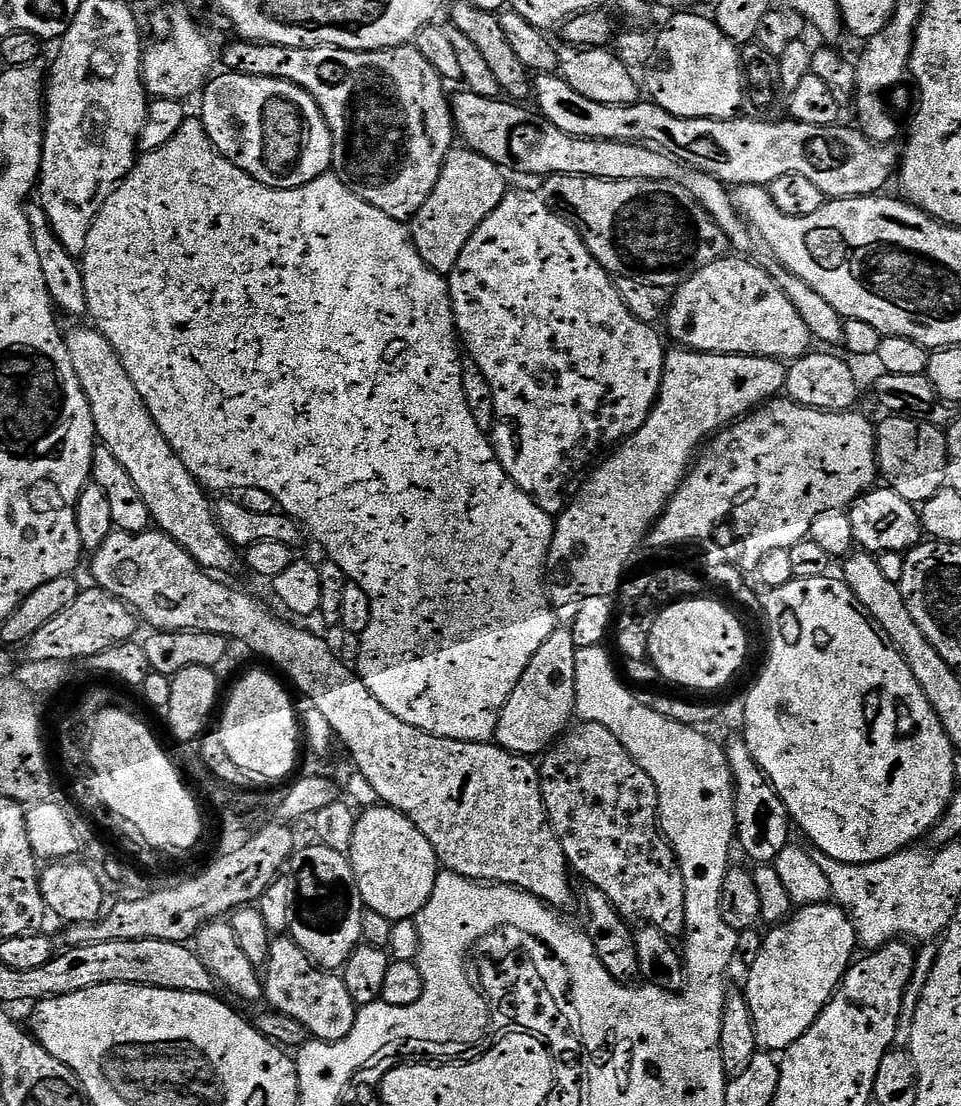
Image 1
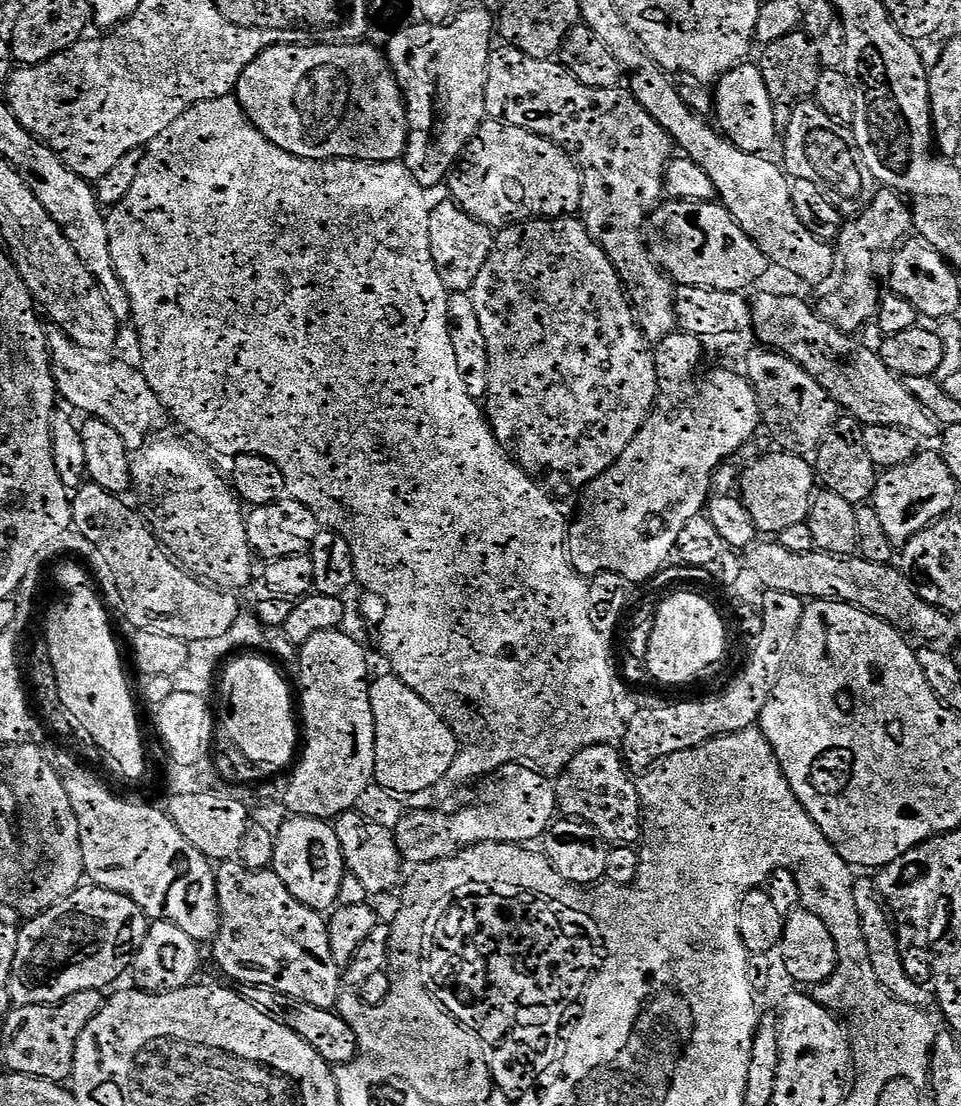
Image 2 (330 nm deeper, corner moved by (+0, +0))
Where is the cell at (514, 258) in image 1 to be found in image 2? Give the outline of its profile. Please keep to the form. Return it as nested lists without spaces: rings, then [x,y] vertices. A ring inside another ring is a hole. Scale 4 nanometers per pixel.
[[[576,216],[559,218],[533,218],[523,224],[509,224],[495,233],[492,253],[482,266],[477,280],[470,291],[478,322],[482,322],[482,334],[488,343],[488,355],[492,357],[492,380],[488,384],[486,397],[486,419],[492,426],[496,441],[504,451],[533,477],[540,478],[543,472],[553,472],[556,476],[565,476],[579,486],[587,486],[608,469],[623,454],[632,439],[639,436],[649,412],[653,411],[658,395],[656,379],[656,358],[650,341],[636,321],[636,313],[630,303],[630,297],[610,262],[610,258],[601,250],[586,230],[584,221]]]

